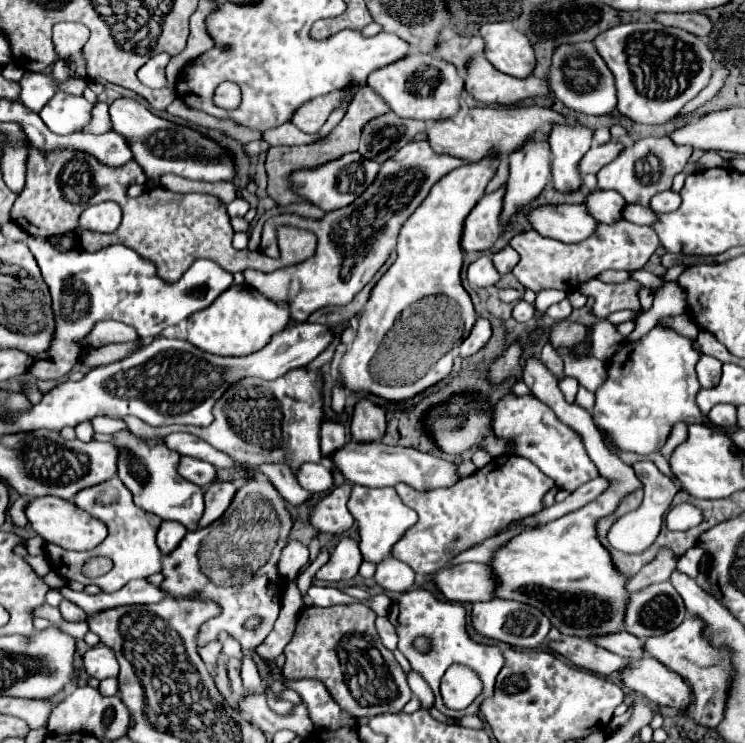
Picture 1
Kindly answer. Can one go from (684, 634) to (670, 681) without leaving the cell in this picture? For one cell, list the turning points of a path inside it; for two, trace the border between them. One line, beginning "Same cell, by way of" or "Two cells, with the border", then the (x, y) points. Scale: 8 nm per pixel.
Two cells, with the border (645, 655), (656, 658), (666, 668), (669, 668), (672, 672), (677, 672), (683, 679), (688, 681), (692, 689), (691, 706)

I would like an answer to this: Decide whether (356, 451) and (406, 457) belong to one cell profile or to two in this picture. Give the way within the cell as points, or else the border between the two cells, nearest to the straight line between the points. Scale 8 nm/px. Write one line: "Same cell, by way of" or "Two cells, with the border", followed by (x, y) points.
Same cell, by way of (404, 458)

